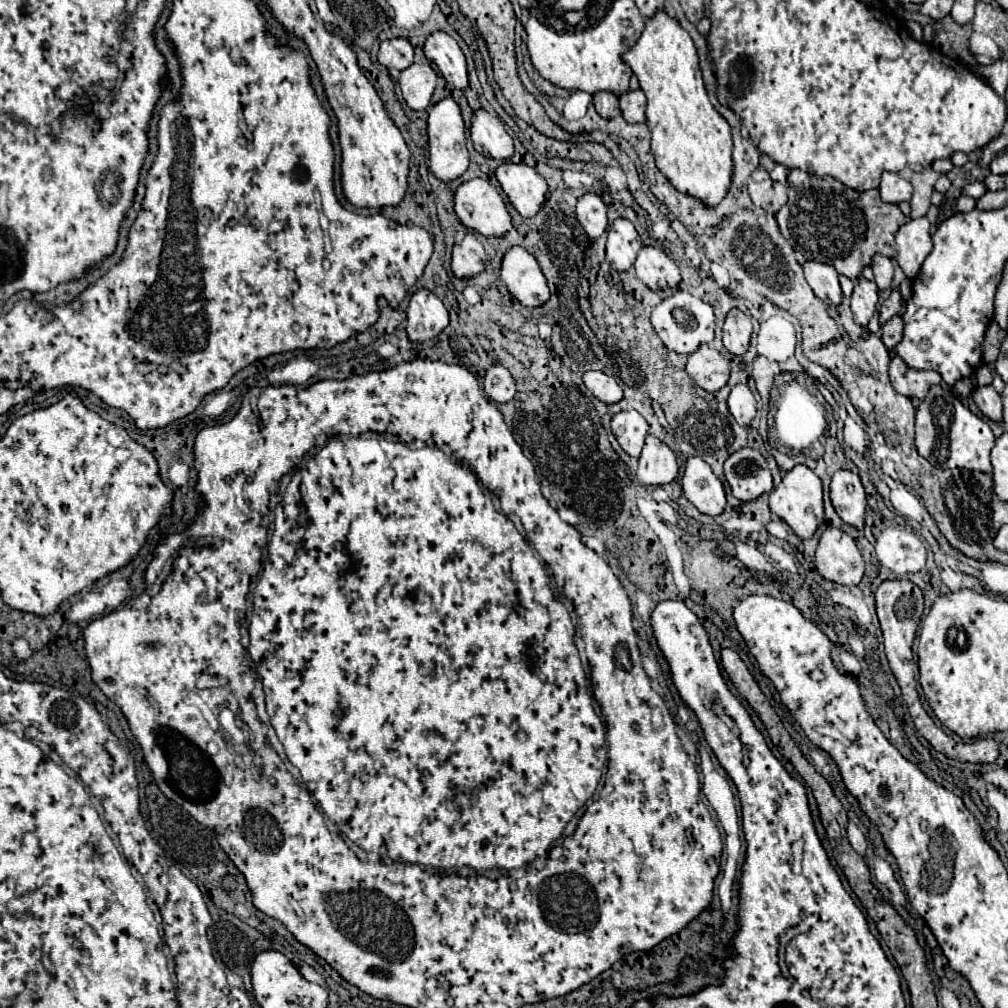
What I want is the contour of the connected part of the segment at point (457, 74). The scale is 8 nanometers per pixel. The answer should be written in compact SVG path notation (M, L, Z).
M436 32L426 38L424 54L428 60L432 60L446 82L458 90L466 90L468 84L468 64L466 58L454 38L450 38L446 32Z

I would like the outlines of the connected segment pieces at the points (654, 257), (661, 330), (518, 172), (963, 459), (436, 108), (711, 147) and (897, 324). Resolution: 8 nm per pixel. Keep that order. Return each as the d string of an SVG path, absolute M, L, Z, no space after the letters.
M642 246L634 262L634 268L636 276L652 290L676 288L680 282L680 272L676 262L668 258L664 250L654 246Z
M678 290L670 298L662 300L652 310L652 326L668 350L678 354L692 354L700 344L714 340L714 312L712 306L692 296L688 290Z
M512 162L500 164L496 170L496 178L520 216L532 218L540 212L548 196L548 184L534 168Z
M932 386L916 412L916 448L922 458L942 470L966 468L992 474L990 450L994 446L994 434L988 422L972 414L948 388Z
M444 98L430 108L428 116L428 146L430 146L430 170L442 182L452 182L460 178L468 168L466 150L466 126L462 120L460 106L452 98Z
M658 10L652 18L646 18L646 26L640 38L630 50L622 54L622 60L640 80L640 88L644 90L648 100L646 124L652 130L652 154L656 158L658 170L670 180L670 184L678 192L696 196L708 206L716 206L724 198L732 178L732 136L728 122L710 104L698 66L698 54L690 34L666 10Z
M894 316L890 322L882 326L882 342L888 350L894 350L902 340L902 320L900 316Z

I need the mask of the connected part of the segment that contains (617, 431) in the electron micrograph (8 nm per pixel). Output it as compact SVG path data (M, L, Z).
M624 410L612 418L612 434L628 456L640 458L648 436L648 422L636 410Z

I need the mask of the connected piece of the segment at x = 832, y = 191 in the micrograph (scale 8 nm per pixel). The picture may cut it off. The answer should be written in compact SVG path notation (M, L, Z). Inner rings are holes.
M790 170L788 174L788 208L794 248L806 260L830 264L852 280L860 276L860 270L872 262L876 252L888 258L896 256L894 236L906 222L896 204L882 202L878 190L856 192L830 176L814 176L802 170Z

